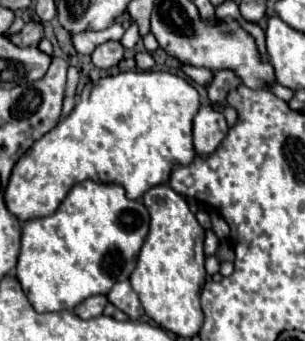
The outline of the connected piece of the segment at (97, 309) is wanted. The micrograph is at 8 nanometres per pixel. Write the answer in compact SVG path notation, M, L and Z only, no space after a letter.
M94 295L94 297L88 297L86 301L82 301L80 305L76 305L74 311L76 311L82 319L90 319L90 317L102 315L106 303L108 303L106 295Z

